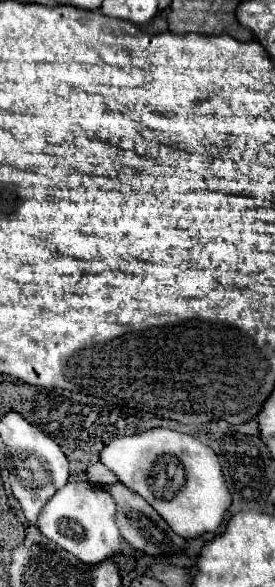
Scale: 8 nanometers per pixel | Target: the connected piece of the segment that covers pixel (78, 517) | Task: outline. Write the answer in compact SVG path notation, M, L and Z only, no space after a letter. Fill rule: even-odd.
M68 482L42 508L36 526L58 548L68 550L84 564L98 564L120 550L120 530L114 522L114 500L102 488L88 482Z

